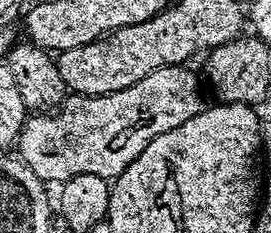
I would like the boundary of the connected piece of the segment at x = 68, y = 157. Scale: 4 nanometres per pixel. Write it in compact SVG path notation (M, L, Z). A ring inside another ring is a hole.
M186 65L157 68L157 72L149 72L145 80L137 80L137 84L121 88L121 92L92 98L71 96L54 112L39 112L28 117L17 141L18 157L45 184L62 184L73 176L82 174L101 176L108 180L118 178L157 136L185 124L185 120L193 120L193 116L197 116L205 109L199 78L187 69Z

